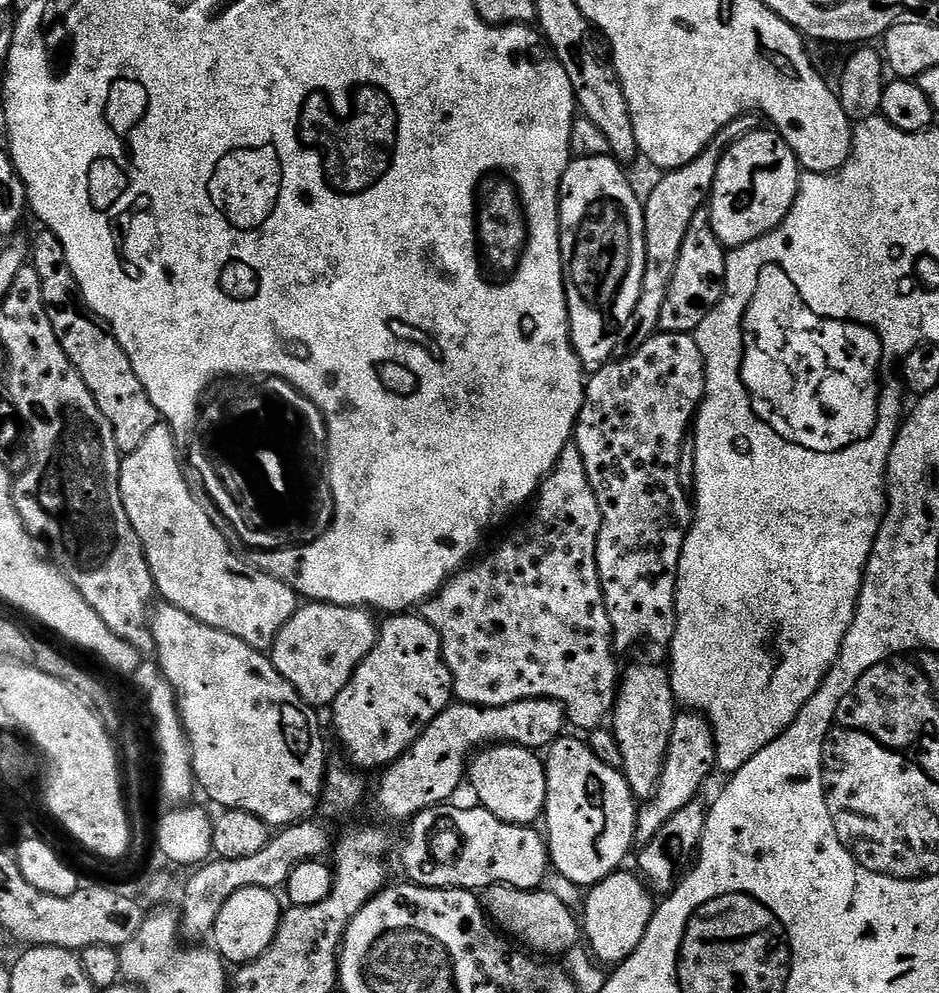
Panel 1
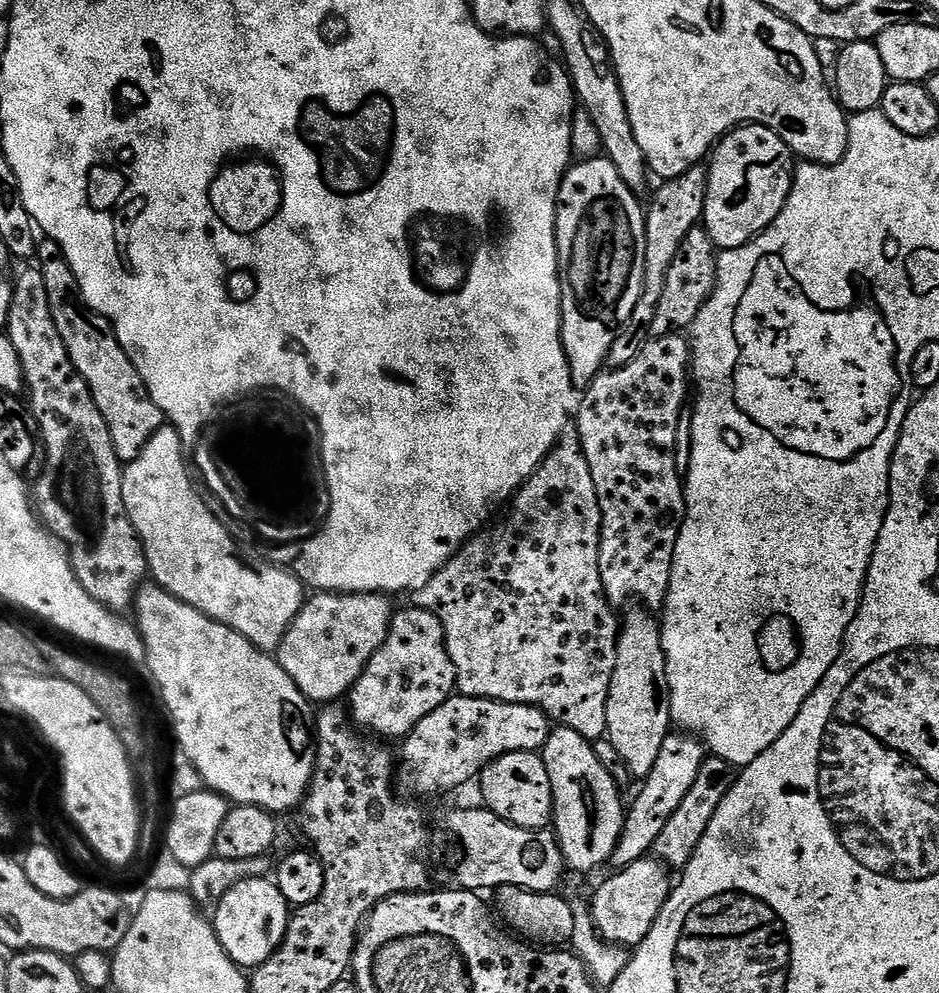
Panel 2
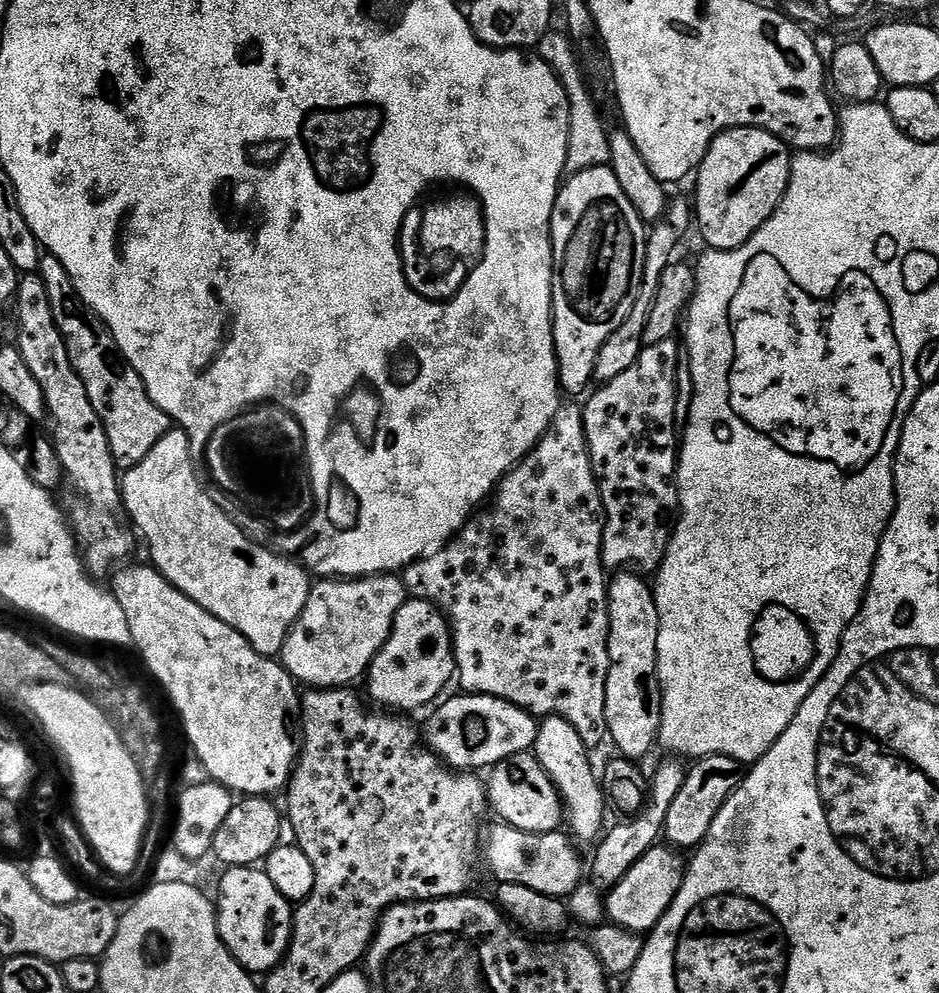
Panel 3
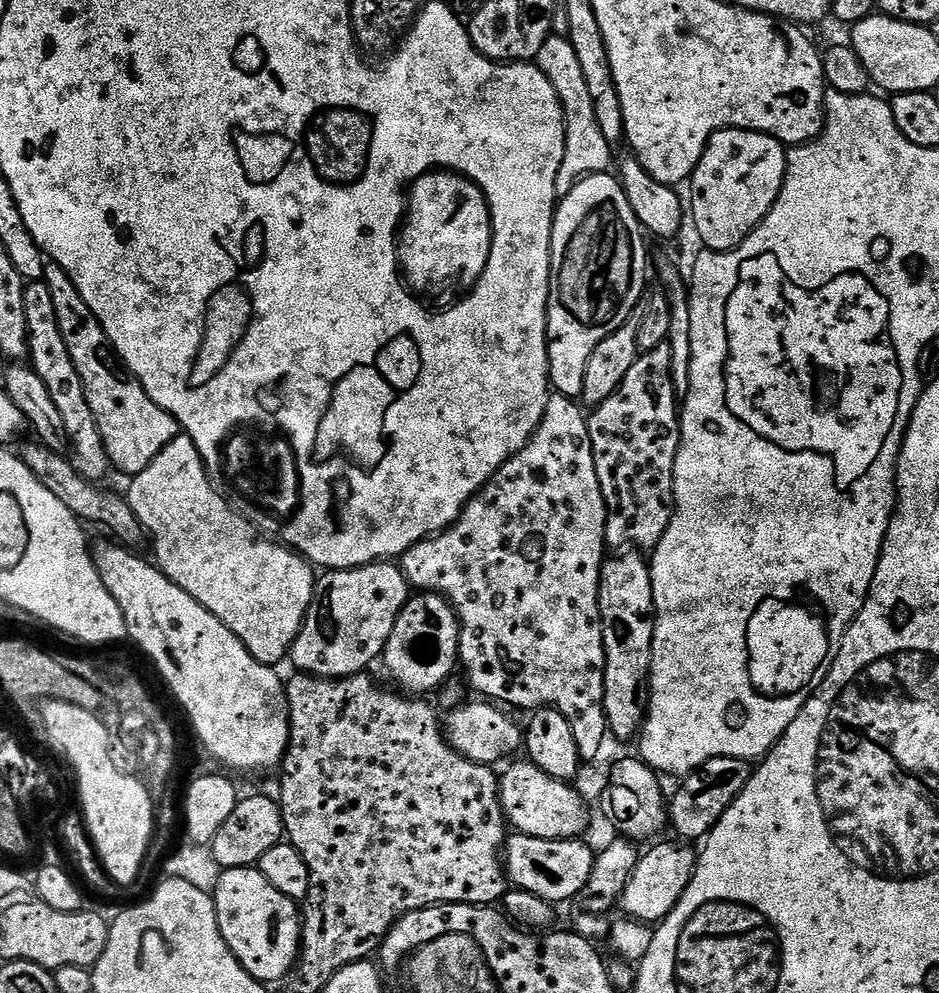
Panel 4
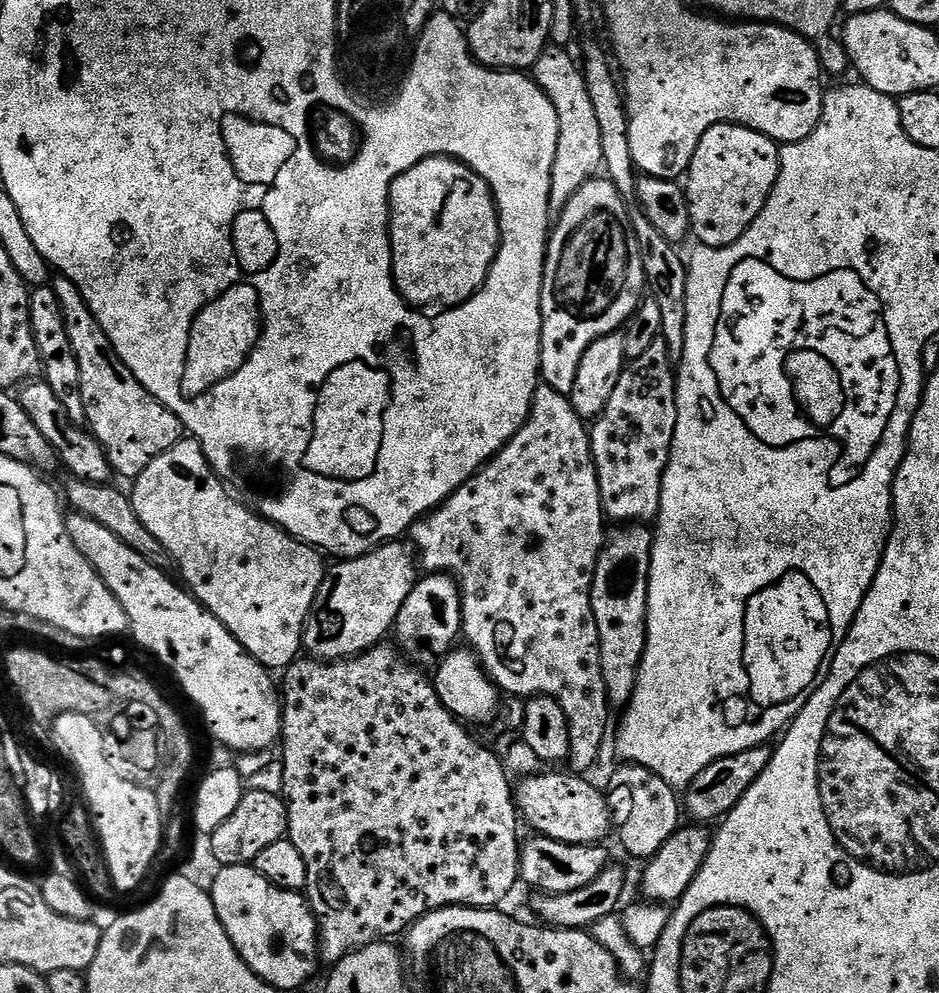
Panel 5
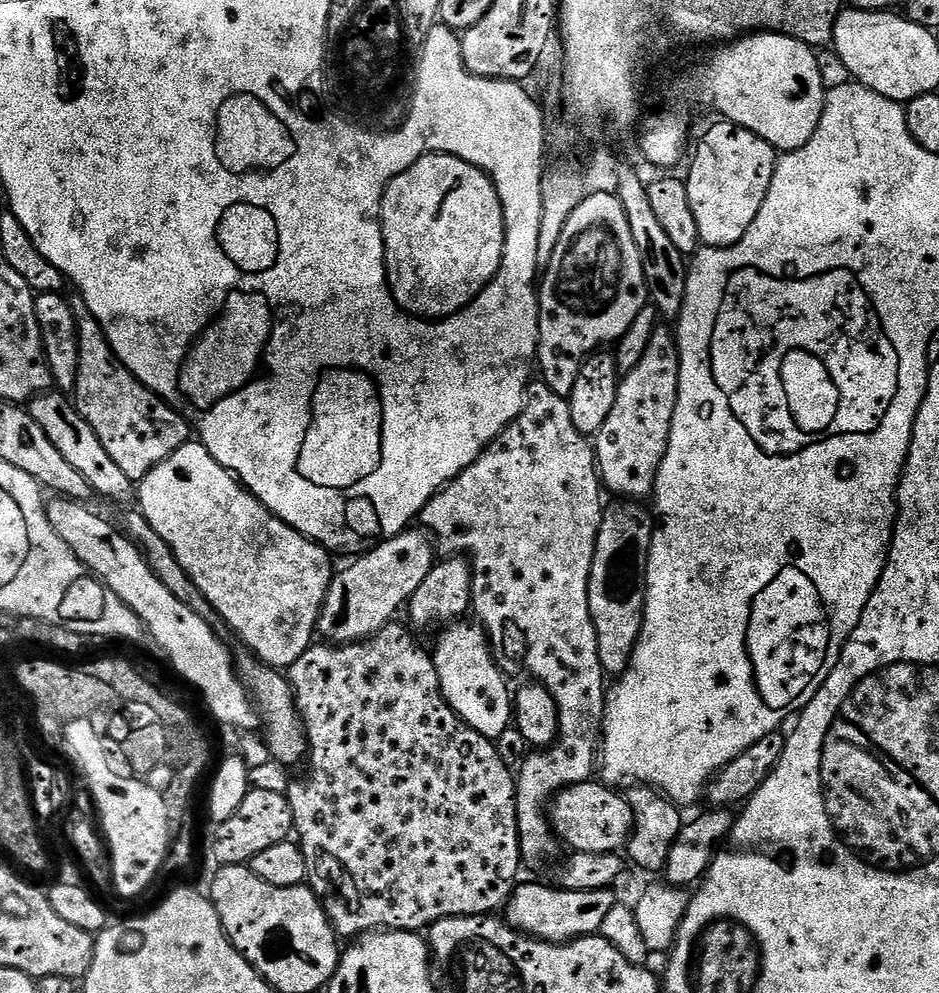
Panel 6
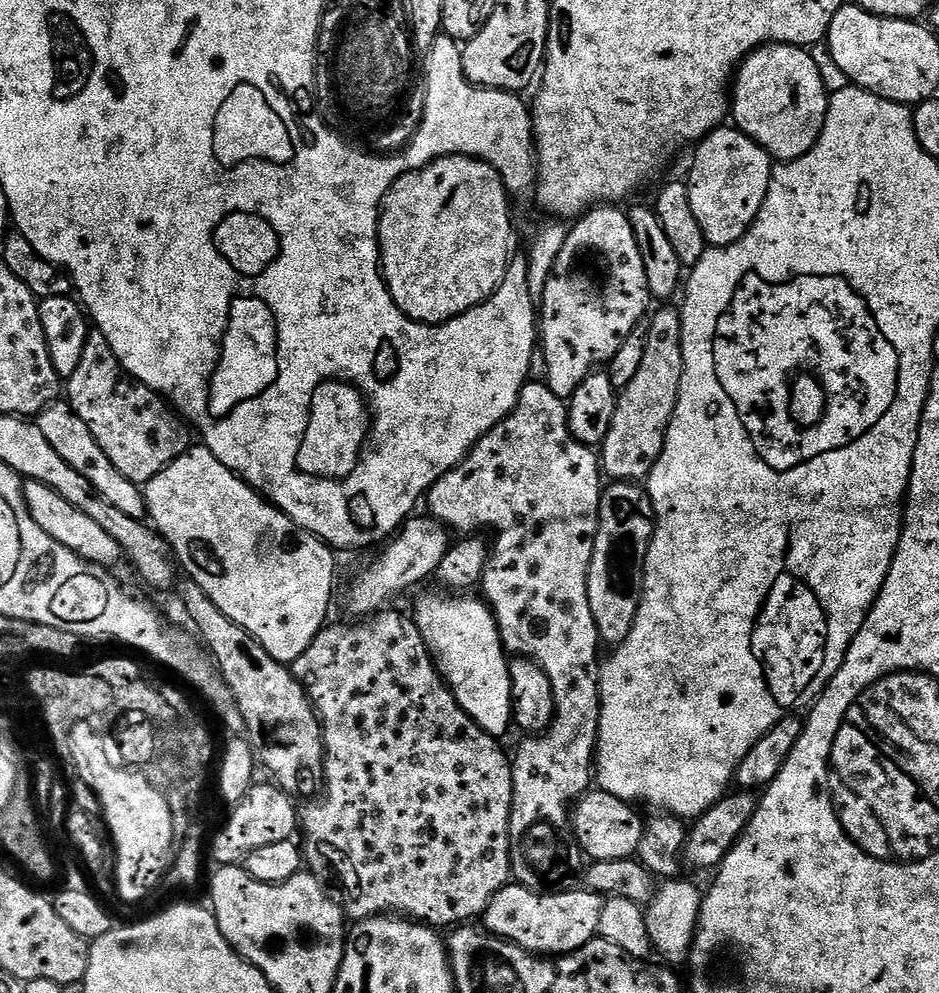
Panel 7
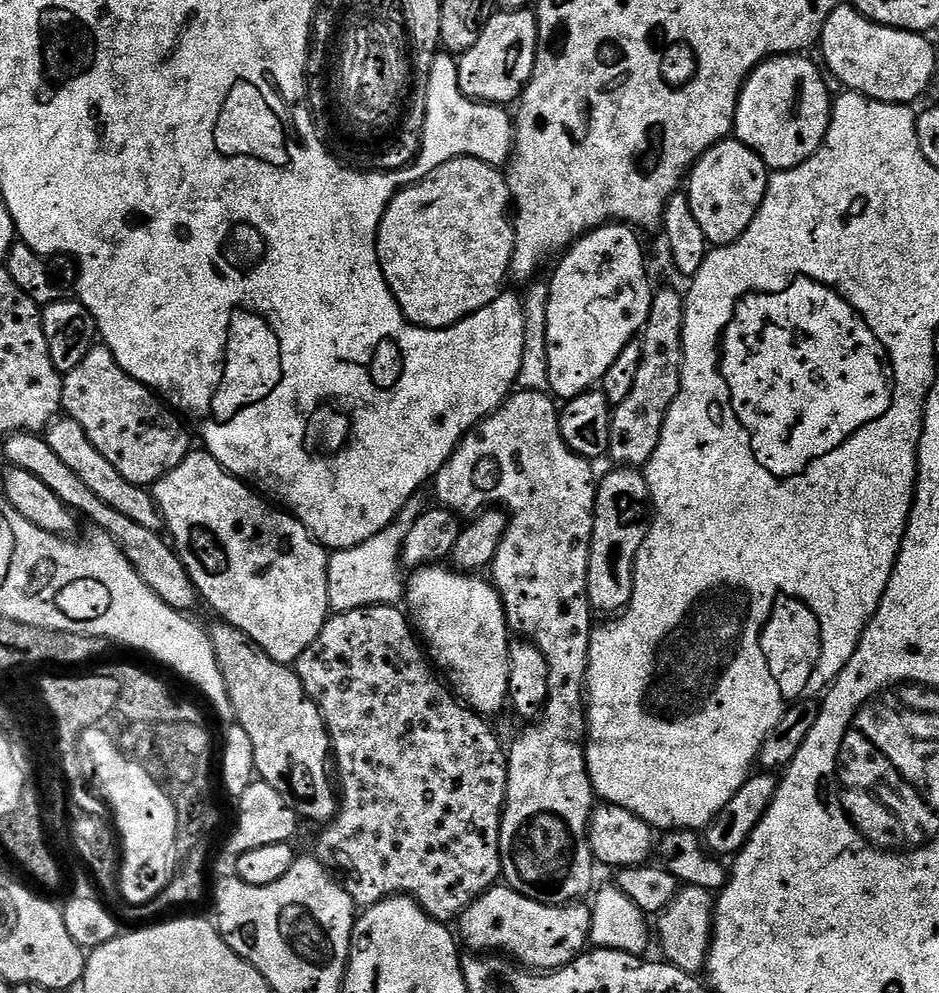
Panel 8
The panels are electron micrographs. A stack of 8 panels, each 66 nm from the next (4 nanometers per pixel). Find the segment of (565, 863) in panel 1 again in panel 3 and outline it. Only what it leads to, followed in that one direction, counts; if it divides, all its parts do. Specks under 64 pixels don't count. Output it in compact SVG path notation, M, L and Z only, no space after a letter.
M545 716L539 721L540 729L538 730L538 738L536 739L536 747L534 755L536 761L542 766L542 770L546 770L546 774L552 780L554 787L560 791L560 799L564 805L566 813L566 824L569 824L571 835L575 837L581 845L595 845L601 839L602 833L605 831L604 824L604 800L606 804L606 792L602 787L601 777L592 769L592 760L590 750L582 742L582 738L578 734L578 730L574 730L574 726L570 726L570 722L566 722L566 718L561 716Z

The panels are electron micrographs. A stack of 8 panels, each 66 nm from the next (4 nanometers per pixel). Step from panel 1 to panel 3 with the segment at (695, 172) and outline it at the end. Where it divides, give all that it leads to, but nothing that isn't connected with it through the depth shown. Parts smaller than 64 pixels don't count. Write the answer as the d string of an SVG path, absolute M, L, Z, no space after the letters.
M673 199L669 203L668 211L664 213L664 218L651 225L646 242L646 262L642 274L642 286L638 286L638 298L630 314L626 314L626 322L622 322L622 326L618 326L618 330L614 330L614 334L610 334L610 338L606 338L606 342L602 342L598 350L598 358L594 362L594 380L597 385L608 384L614 378L618 378L618 374L626 374L626 370L634 366L638 354L645 348L642 342L642 330L646 326L646 318L650 318L650 306L654 306L654 294L658 294L658 282L670 261L675 257L672 255L675 254L676 247L680 244L680 235L688 227L691 229L693 224L693 205L689 201L687 204L684 200Z

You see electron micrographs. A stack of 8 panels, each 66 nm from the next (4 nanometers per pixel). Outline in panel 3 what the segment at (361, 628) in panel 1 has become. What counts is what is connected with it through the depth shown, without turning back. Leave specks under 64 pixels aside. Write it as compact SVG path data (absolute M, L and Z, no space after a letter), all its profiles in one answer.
M399 575L361 576L359 578L320 578L309 587L306 606L286 638L282 663L292 679L309 689L346 688L367 673L372 660L390 638L394 618L406 599L404 581Z

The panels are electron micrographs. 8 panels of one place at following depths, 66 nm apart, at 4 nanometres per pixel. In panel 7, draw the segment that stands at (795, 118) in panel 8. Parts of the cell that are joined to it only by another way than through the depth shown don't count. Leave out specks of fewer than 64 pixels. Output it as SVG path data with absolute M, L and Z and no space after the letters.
M765 44L746 57L734 76L734 87L730 92L730 116L739 128L760 148L765 148L773 161L796 160L805 156L818 142L822 126L826 122L829 89L824 89L824 76L811 56L811 51L795 44Z

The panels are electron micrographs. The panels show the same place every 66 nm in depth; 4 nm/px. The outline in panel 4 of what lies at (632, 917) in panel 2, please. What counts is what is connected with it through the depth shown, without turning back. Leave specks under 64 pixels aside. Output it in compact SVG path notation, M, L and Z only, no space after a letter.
M653 843L651 845L653 848L641 855L630 882L626 882L622 901L623 915L645 922L659 922L670 914L670 910L674 910L674 906L678 902L678 898L682 898L686 886L690 886L690 878L694 874L698 859L697 849L691 843L676 843L680 844Z

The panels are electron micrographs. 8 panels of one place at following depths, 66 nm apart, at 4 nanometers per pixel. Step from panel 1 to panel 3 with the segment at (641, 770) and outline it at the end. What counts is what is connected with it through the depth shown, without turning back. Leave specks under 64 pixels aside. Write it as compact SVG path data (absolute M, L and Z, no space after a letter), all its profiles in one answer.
M620 570L616 577L608 580L608 653L610 654L610 670L606 678L606 726L608 740L616 743L616 748L625 760L640 762L643 756L657 747L660 739L660 723L662 722L662 694L660 679L656 673L658 662L658 606L653 589L643 575L632 570Z

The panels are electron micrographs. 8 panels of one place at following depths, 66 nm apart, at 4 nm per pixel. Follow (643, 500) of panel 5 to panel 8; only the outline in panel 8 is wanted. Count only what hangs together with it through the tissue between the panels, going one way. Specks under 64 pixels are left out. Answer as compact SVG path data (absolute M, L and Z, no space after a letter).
M657 287L652 293L650 314L642 333L642 366L638 366L634 390L626 394L626 402L615 405L612 414L608 456L616 459L617 465L639 469L647 466L654 450L658 450L658 438L662 438L662 426L682 378L684 301L685 297L672 288Z

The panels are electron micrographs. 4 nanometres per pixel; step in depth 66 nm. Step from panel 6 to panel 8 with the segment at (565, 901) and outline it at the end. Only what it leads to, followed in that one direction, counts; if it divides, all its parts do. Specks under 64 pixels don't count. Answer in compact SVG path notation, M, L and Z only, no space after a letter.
M497 886L494 888L488 888L476 900L472 901L471 906L469 906L468 909L459 916L458 925L459 924L460 932L458 928L458 936L465 949L468 947L468 950L471 950L476 954L503 954L505 957L511 958L515 961L517 965L523 966L529 970L549 973L556 971L556 969L561 968L562 966L566 966L570 962L574 962L579 958L580 953L589 947L590 926L592 925L592 909L587 903L584 902L573 902L563 906L559 904L543 904L534 898L526 898L526 894L518 894L518 890L514 890L513 888L509 888L507 886Z

